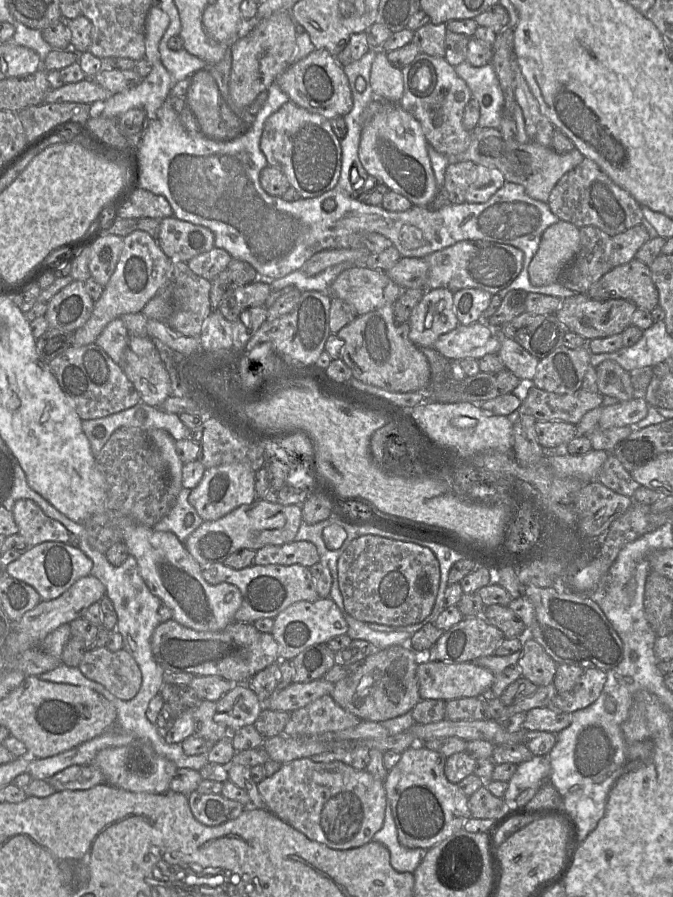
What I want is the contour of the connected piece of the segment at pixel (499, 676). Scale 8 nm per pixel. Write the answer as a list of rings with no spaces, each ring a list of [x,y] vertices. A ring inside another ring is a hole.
[[[517,651],[508,656],[483,656],[470,662],[487,668],[493,673],[494,682],[488,695],[499,698],[511,683],[521,677],[519,668],[520,657],[521,651]]]

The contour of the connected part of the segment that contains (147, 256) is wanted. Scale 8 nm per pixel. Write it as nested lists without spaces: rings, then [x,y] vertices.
[[[135,230],[125,236],[115,270],[104,286],[101,297],[94,303],[90,318],[74,331],[72,346],[95,343],[113,319],[127,313],[142,312],[147,302],[165,289],[170,263],[171,259],[160,248],[157,240],[146,231]]]

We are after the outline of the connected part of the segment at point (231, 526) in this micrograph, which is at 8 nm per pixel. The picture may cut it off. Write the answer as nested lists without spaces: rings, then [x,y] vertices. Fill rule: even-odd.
[[[257,498],[251,504],[243,504],[215,521],[204,521],[184,542],[186,549],[202,565],[209,566],[223,561],[240,549],[258,549],[266,545],[283,545],[295,541],[302,517],[302,505],[282,505]]]

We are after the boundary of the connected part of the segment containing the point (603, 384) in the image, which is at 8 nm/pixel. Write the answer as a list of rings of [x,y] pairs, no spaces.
[[[605,360],[596,367],[597,386],[599,392],[603,396],[612,396],[619,401],[628,401],[636,396],[643,396],[637,394],[637,391],[632,386],[631,376],[628,371],[623,369],[617,362],[612,360]]]

